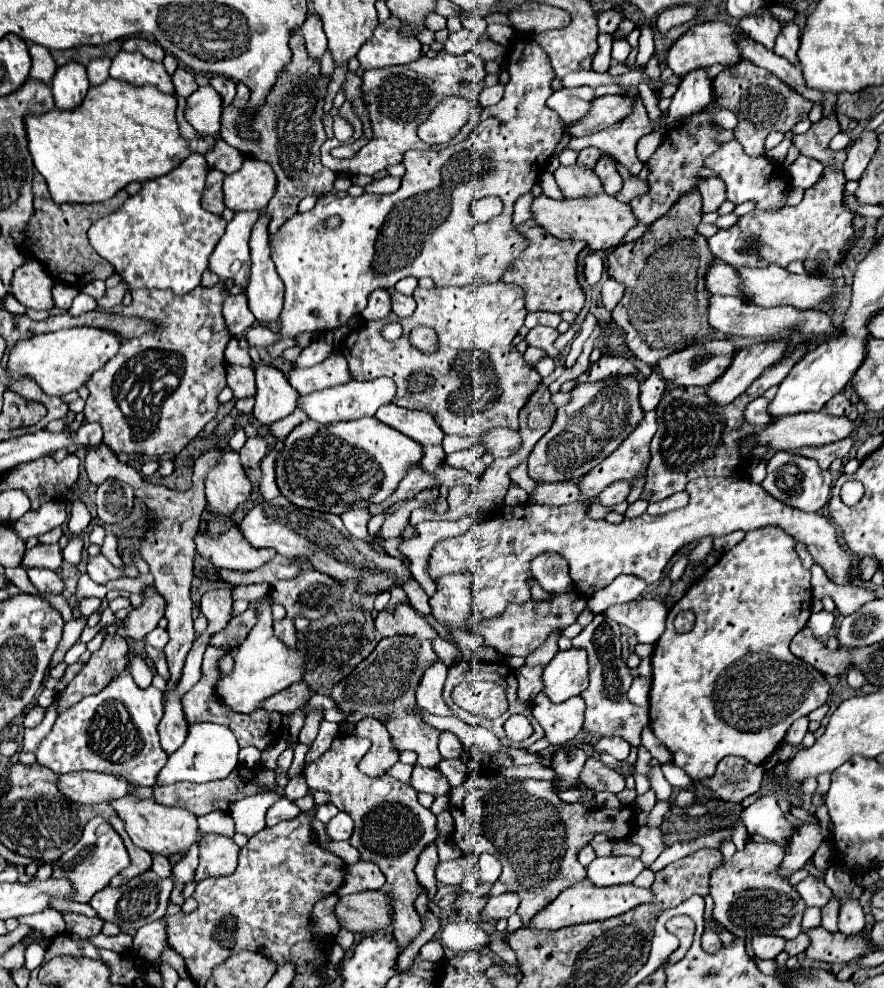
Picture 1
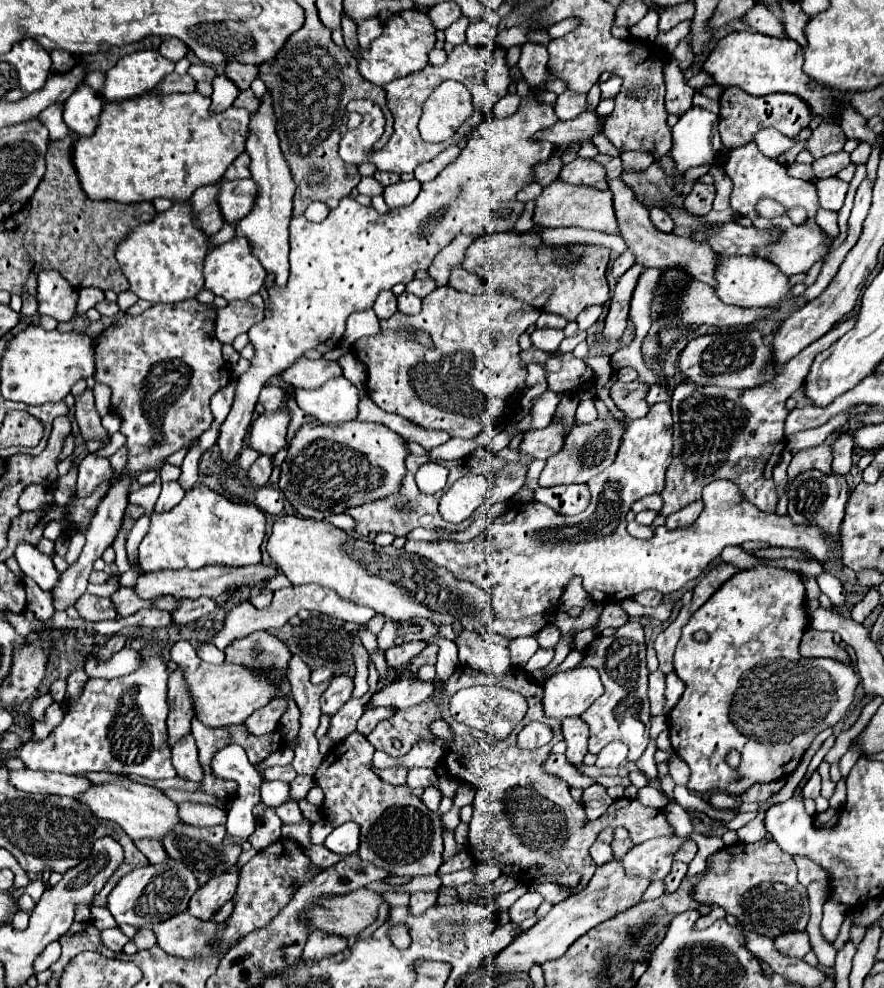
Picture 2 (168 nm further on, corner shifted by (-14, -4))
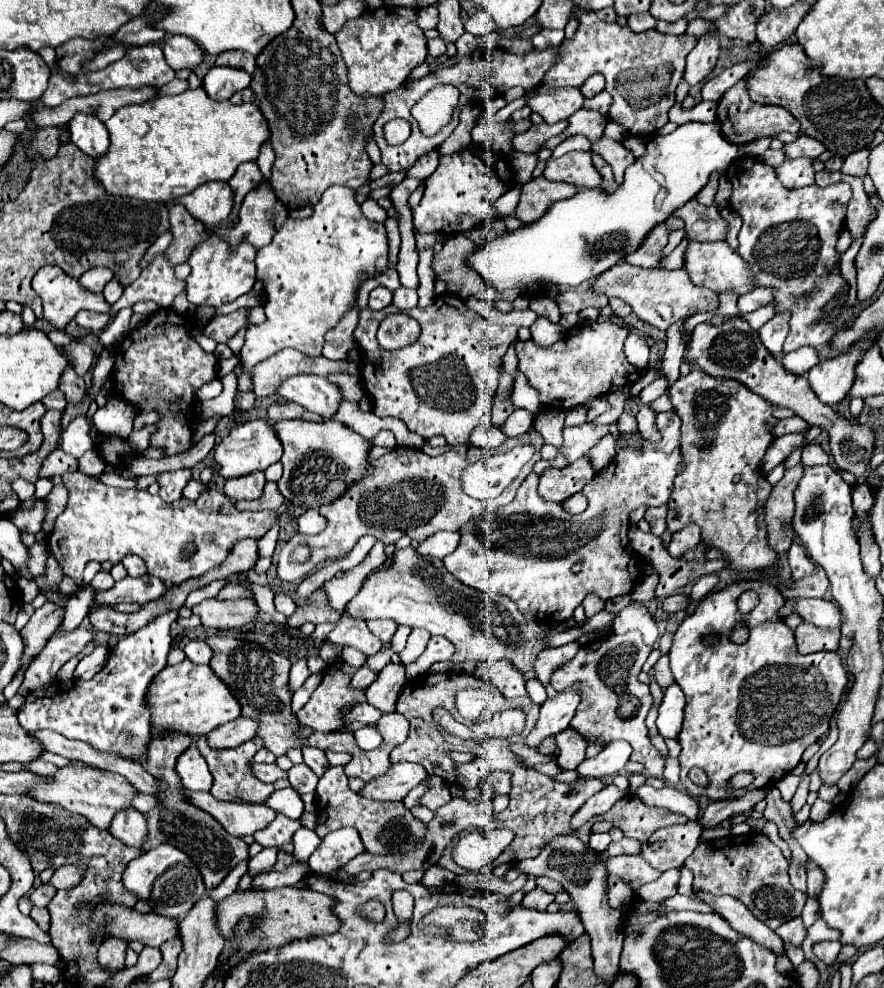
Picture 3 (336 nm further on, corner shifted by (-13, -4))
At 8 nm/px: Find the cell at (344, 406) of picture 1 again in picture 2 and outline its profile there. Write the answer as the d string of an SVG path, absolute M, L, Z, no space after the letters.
M343 376L329 380L323 388L297 390L297 406L321 424L357 420L359 400L359 390Z

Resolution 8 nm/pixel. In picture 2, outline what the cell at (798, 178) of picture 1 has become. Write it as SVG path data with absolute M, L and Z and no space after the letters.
M831 176L831 178L819 178L819 180L815 180L815 186L817 186L819 204L823 208L831 208L831 210L837 212L843 206L845 192L847 192L847 182Z

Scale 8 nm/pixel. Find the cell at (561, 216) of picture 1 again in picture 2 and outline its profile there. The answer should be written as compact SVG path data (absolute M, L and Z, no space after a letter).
M555 180L547 188L543 188L543 194L535 202L537 202L537 206L535 206L533 222L537 226L545 226L545 228L577 226L577 228L597 230L597 232L605 232L605 234L615 234L615 236L621 234L617 220L615 220L611 190L595 190L591 186L571 186L561 180Z

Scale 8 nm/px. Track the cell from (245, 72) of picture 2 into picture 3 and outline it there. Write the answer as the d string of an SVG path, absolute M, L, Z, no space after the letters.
M228 50L216 58L216 66L234 66L246 70L248 74L254 72L254 64L256 58L250 52L242 52L242 50Z

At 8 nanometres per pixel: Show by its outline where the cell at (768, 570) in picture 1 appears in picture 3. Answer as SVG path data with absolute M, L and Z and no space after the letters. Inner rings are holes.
M732 584L720 592L712 592L706 596L696 612L688 616L678 632L674 634L674 644L670 650L670 668L674 674L676 684L686 694L686 716L684 726L678 736L678 742L682 746L682 752L678 756L680 762L680 782L684 788L688 788L688 794L700 798L706 796L710 800L724 800L724 798L738 798L746 788L734 790L730 786L730 778L738 772L750 772L754 774L754 782L750 788L762 788L768 784L778 782L782 776L792 772L796 764L800 762L804 750L802 740L806 740L806 748L814 742L818 742L826 732L830 718L840 702L840 696L844 688L848 686L848 676L842 666L842 660L837 652L816 652L809 655L800 655L796 652L794 644L794 632L784 624L782 618L776 616L776 612L784 606L784 598L772 584ZM754 590L760 596L758 606L744 616L750 636L744 644L732 644L730 632L736 626L736 622L742 618L736 600L742 592ZM718 634L718 644L706 644L702 636ZM692 766L698 766L708 776L708 786L696 786L688 778L688 770Z

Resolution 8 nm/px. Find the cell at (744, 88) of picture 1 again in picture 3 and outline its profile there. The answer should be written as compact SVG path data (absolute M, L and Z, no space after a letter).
M746 78L736 82L732 88L728 88L726 94L722 96L722 100L718 102L718 122L720 122L722 134L732 144L746 144L746 142L752 142L756 138L772 136L772 134L778 134L778 132L792 132L792 134L800 132L800 122L794 120L794 116L790 116L790 112L786 112L784 108L762 106L762 104L754 102L748 96Z

